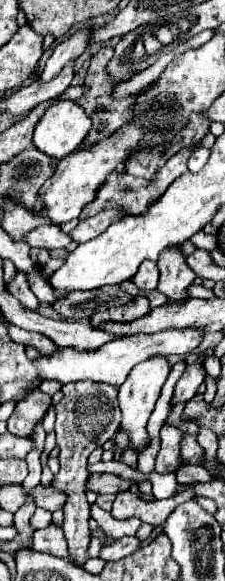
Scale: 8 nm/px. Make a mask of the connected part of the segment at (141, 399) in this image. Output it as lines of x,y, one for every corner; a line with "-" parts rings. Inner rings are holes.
155,355
139,365
133,367
133,371
129,373
127,381
119,387
119,407
121,407
121,413
123,413
123,419
121,419
121,429
125,429
131,437
131,445
135,449
141,449
147,445
147,431
145,431
145,423
155,407
155,401
159,399
159,393
161,393
161,387
163,383
167,381
171,373
171,367
169,367
169,359
163,357
163,355

